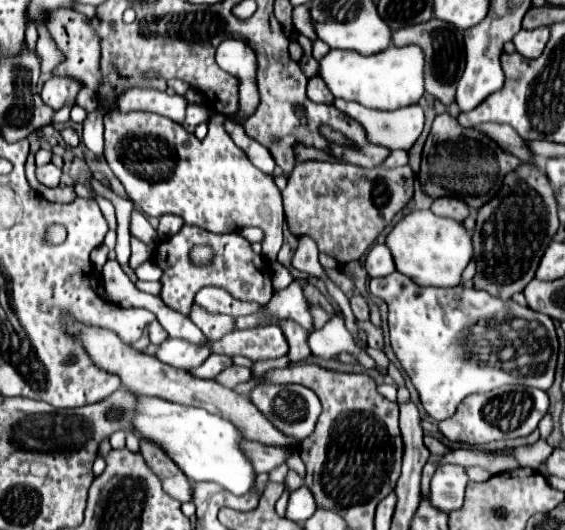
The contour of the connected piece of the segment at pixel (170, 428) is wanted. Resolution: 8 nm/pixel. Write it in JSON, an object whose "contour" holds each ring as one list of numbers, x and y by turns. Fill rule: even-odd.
{"contour":[[139,396,135,432,161,448,185,472,191,482,215,482,235,496,243,496,255,484,255,470,241,446,243,434,229,420,201,408,173,404,161,398]]}

